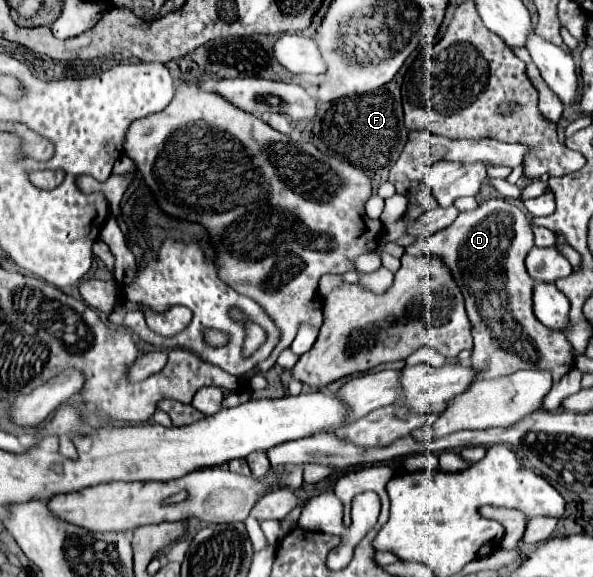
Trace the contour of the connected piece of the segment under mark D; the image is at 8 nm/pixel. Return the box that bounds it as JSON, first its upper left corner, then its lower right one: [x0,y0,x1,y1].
[407,200,575,380]

